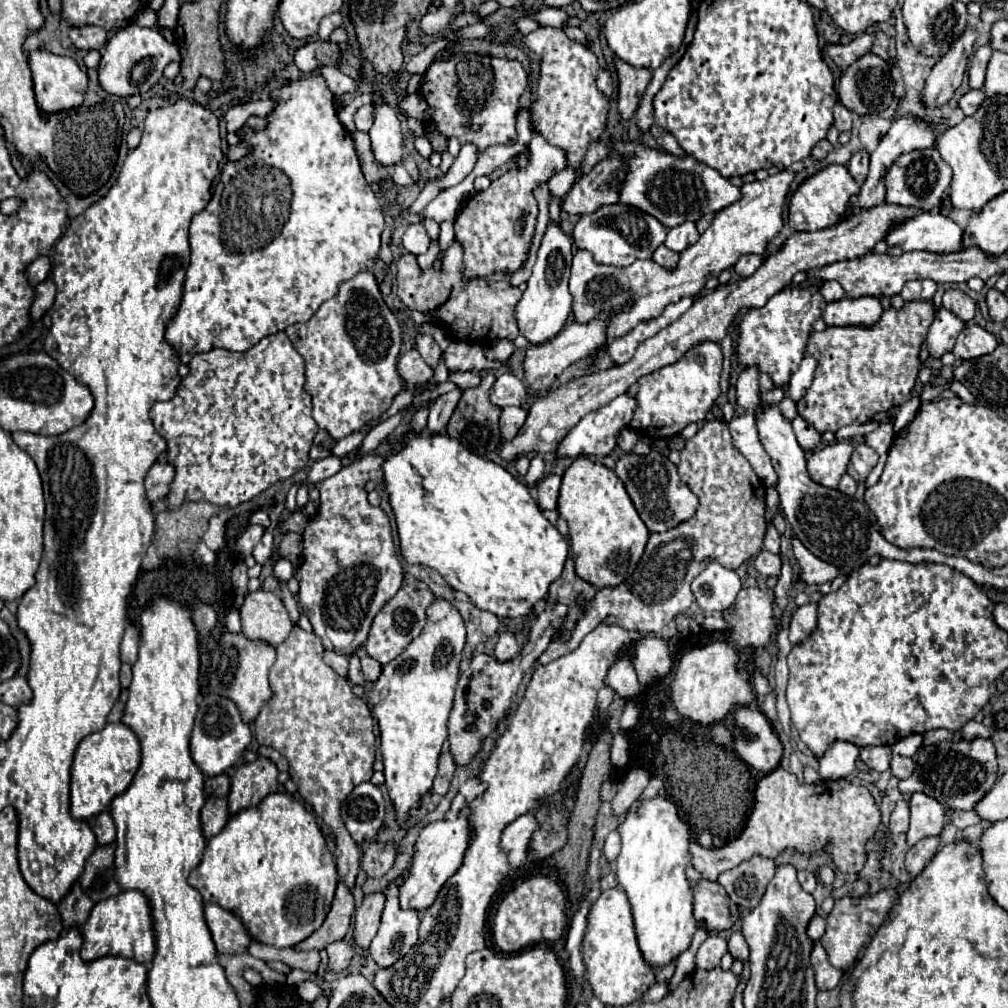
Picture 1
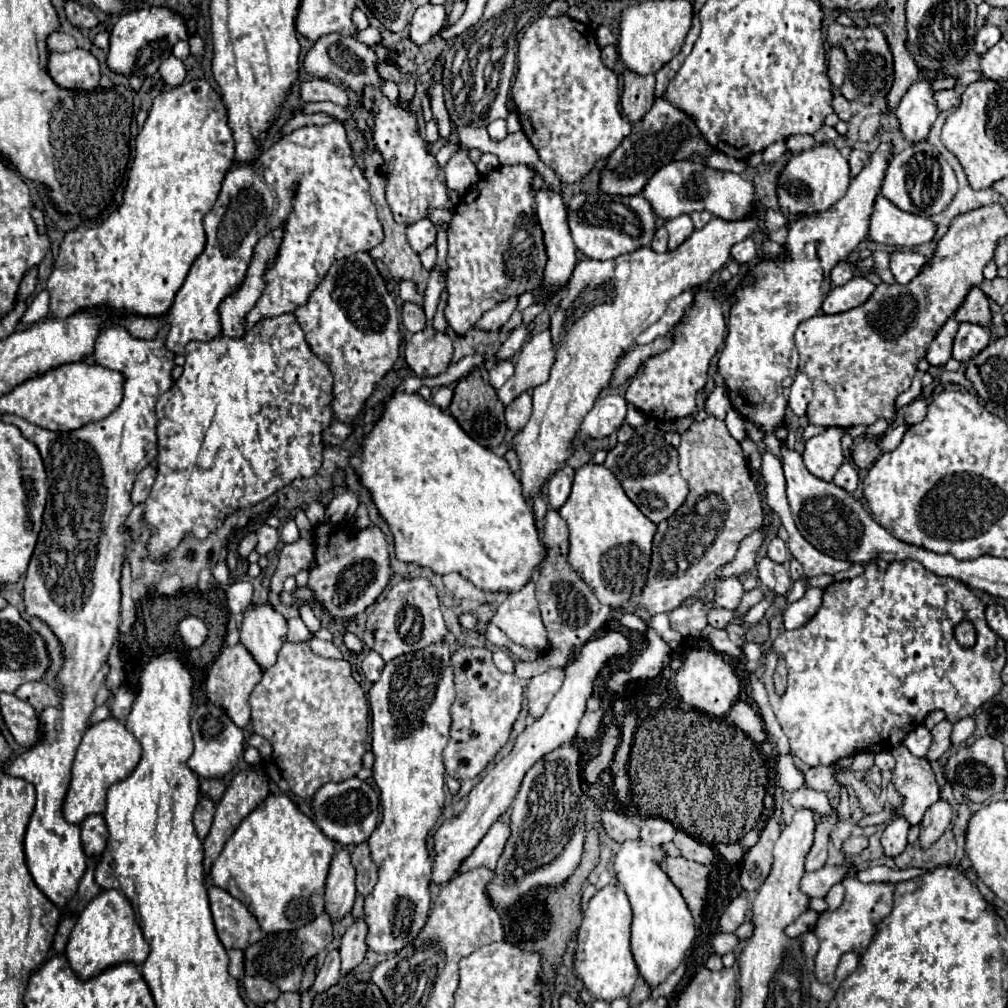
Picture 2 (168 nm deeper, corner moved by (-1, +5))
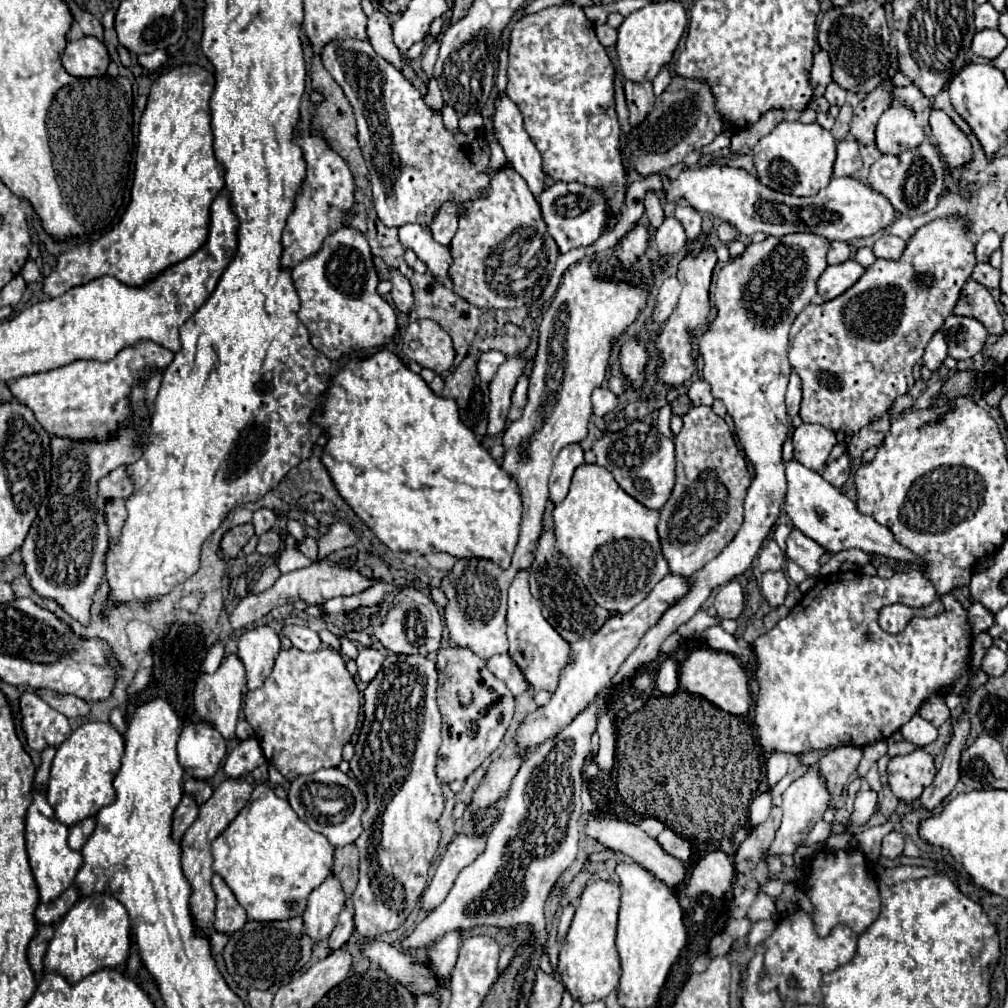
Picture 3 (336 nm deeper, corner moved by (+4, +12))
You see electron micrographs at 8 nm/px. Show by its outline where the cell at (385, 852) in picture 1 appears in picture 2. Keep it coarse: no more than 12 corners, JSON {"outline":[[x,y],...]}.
{"outline":[[357,844],[351,860],[357,870],[357,892],[367,896],[377,882],[369,844]]}

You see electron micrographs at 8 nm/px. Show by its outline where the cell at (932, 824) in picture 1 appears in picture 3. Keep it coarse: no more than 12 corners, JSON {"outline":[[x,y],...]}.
{"outline":[[922,747],[890,757],[888,785],[912,803],[934,781],[934,759]]}

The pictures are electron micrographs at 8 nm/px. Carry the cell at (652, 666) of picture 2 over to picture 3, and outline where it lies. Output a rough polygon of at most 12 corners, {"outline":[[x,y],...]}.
{"outline":[[600,465],[552,511],[592,599],[628,613],[670,573],[660,513]]}

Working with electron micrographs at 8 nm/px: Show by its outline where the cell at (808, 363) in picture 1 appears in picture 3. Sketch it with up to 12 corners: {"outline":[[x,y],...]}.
{"outline":[[792,373],[786,407],[788,415],[794,417],[800,411],[802,385],[800,377]]}

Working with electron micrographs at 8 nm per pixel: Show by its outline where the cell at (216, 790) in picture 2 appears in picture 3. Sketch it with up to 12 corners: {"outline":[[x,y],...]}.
{"outline":[[184,781],[184,791],[190,793],[198,805],[206,803],[212,787],[206,781]]}

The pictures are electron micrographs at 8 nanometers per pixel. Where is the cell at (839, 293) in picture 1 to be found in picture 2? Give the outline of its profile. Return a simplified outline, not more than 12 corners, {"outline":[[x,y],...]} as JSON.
{"outline":[[849,262],[831,270],[831,284],[843,286],[853,278]]}

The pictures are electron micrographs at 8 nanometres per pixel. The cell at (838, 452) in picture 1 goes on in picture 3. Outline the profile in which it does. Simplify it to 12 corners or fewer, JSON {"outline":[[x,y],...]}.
{"outline":[[802,423],[792,435],[794,459],[822,471],[836,445],[824,425]]}

